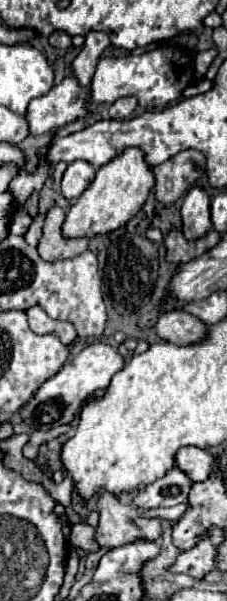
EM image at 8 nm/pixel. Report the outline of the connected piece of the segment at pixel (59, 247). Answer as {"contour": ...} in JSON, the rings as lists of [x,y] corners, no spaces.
{"contour":[[[53,206],[45,212],[43,220],[43,236],[39,240],[39,254],[41,258],[47,258],[49,262],[53,260],[63,260],[63,258],[73,258],[75,254],[81,254],[89,246],[89,238],[65,238],[61,232],[61,226],[65,222],[67,212],[59,206]]]}

